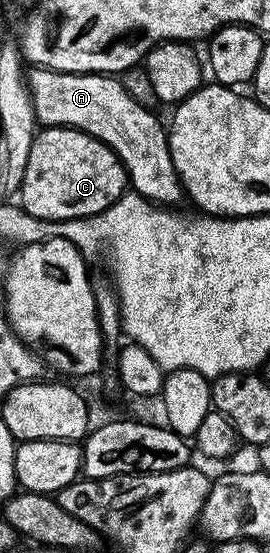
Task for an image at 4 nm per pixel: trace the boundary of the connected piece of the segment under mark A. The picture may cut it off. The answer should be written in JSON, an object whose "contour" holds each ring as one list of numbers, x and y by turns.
{"contour":[[42,67,32,68,26,74,26,79,35,107,35,120,40,126,82,129,84,133,105,143,119,156,121,163,127,169,130,188,141,194,146,201,153,201,156,205,175,207,178,206,179,200,184,200,183,182,179,180,179,173,175,170,175,164,171,158,171,142,164,122,162,125,154,117,156,114,152,110,141,107,137,99,129,96,129,91,125,91,122,80,102,73,62,73,56,69]]}

